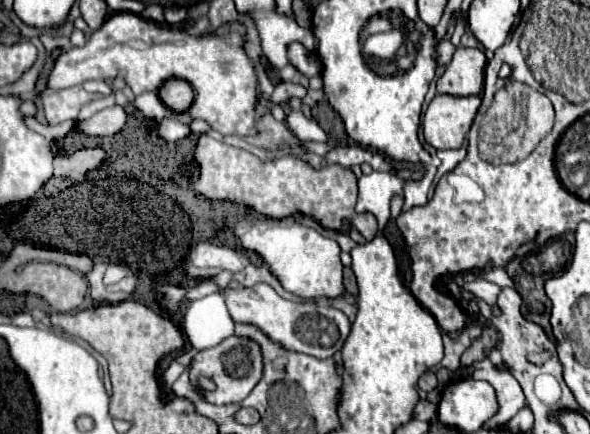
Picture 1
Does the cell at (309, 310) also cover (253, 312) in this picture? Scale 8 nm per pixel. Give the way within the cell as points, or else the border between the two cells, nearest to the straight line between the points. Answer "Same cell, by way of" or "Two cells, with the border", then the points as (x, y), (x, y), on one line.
Same cell, by way of (281, 318)

